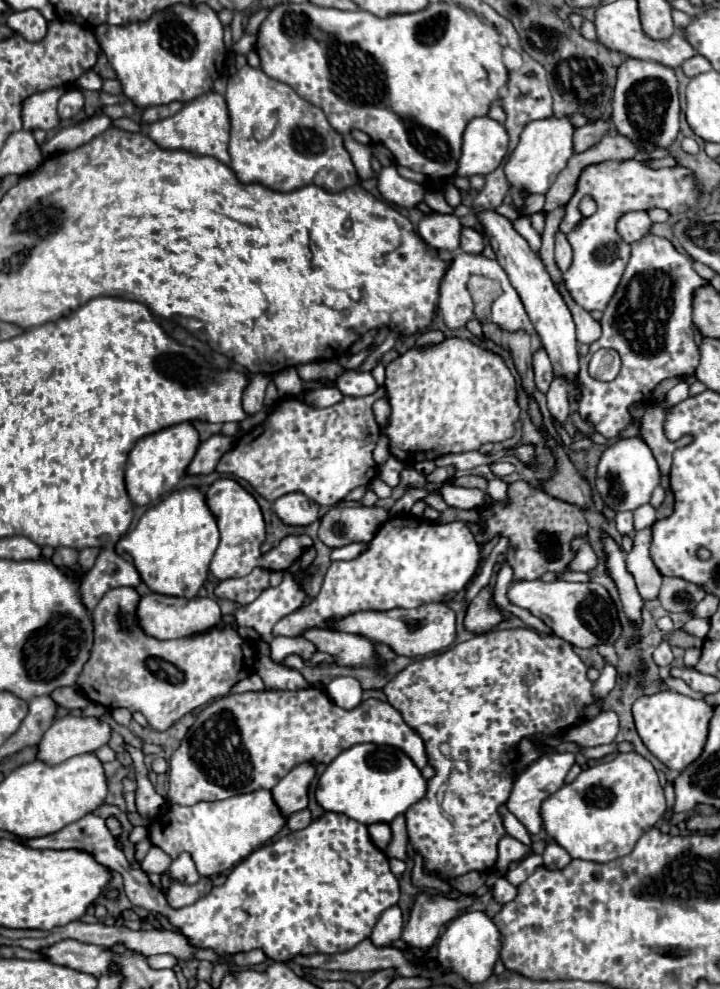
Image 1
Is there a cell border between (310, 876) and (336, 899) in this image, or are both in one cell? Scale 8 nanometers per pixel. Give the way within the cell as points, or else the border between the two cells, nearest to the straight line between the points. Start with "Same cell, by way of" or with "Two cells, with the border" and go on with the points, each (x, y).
Same cell, by way of (319, 890)

